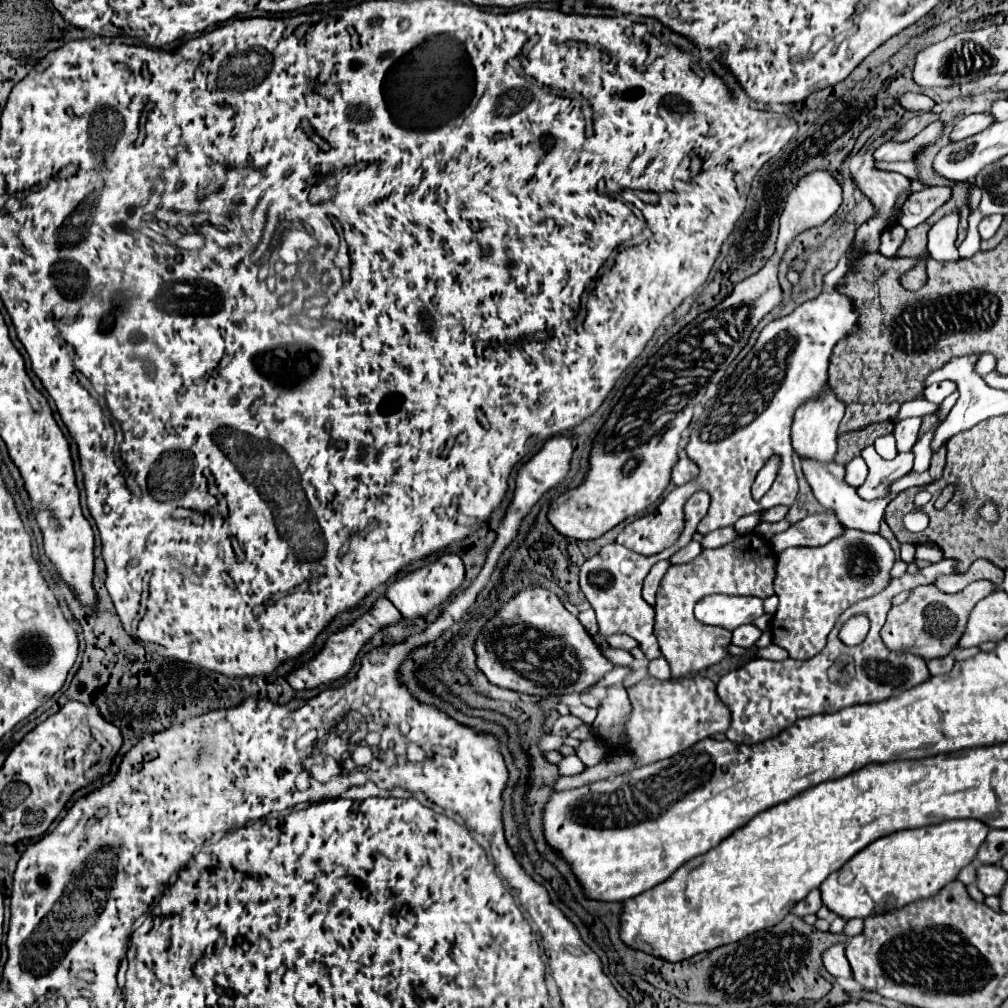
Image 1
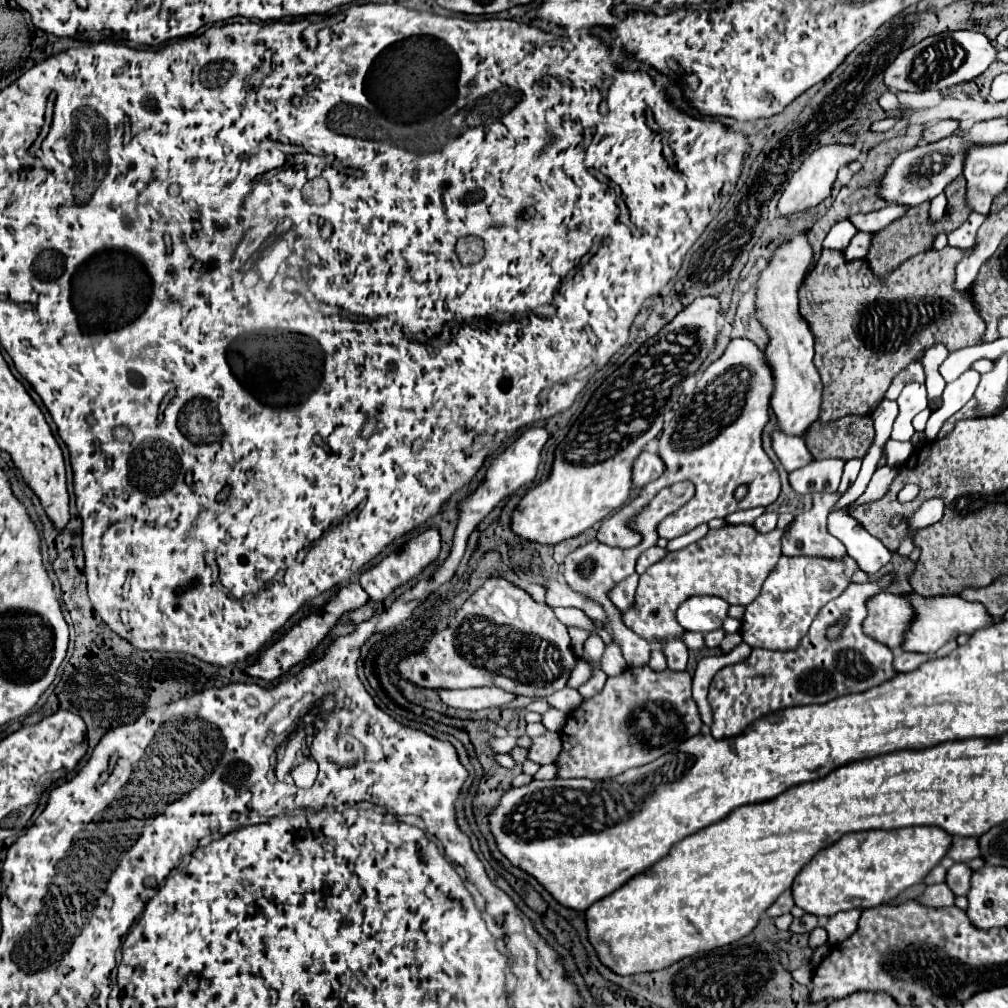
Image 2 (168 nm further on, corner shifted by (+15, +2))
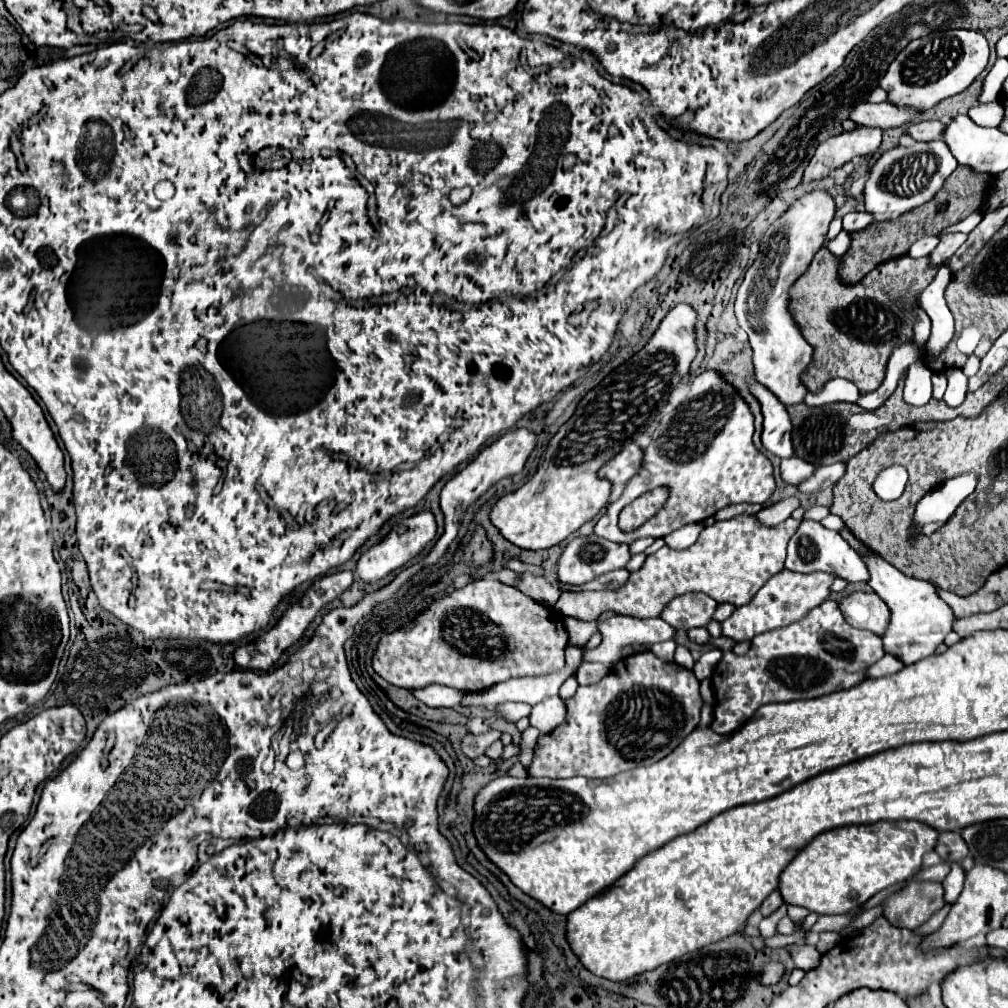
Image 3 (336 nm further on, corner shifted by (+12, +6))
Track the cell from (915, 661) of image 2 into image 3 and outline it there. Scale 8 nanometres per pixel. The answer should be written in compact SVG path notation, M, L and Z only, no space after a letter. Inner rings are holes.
M886 654L884 658L880 658L880 662L876 662L876 666L872 666L872 670L868 670L868 678L880 678L880 676L890 676L896 674L898 670L904 668L904 662L892 654Z

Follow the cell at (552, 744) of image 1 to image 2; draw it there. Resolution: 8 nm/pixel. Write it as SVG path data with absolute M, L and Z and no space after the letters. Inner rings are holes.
M507 734L507 736L503 736L503 738L491 738L487 744L489 744L489 748L491 748L495 754L505 754L505 752L509 752L511 748L517 746L517 738L515 738L513 734Z

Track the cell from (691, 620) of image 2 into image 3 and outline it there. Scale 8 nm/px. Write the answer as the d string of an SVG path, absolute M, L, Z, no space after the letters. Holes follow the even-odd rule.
M684 594L674 598L662 612L662 618L676 630L692 630L706 626L716 612L718 602L708 594Z

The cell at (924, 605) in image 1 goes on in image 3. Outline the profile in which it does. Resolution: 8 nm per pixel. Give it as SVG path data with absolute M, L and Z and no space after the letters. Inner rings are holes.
M852 592L842 598L840 610L850 626L870 630L874 634L884 634L890 624L890 608L874 592Z

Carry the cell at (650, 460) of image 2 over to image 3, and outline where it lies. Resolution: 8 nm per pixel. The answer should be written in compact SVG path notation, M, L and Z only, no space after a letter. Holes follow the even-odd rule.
M628 444L620 454L616 454L616 458L612 458L612 462L602 466L600 476L608 478L614 484L626 484L640 470L642 460L644 450L636 444Z

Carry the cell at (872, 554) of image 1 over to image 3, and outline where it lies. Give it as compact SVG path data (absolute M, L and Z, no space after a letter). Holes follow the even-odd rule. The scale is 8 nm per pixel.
M792 570L778 572L762 586L762 590L748 604L736 608L734 614L722 622L722 634L730 636L736 642L744 642L744 640L750 642L754 636L762 632L770 632L774 628L784 628L788 624L794 624L802 620L812 608L820 606L832 594L830 586L834 578L836 576L828 572L810 572L810 574L800 574Z

